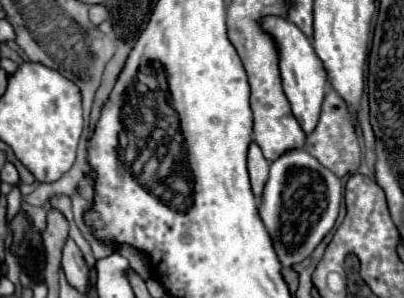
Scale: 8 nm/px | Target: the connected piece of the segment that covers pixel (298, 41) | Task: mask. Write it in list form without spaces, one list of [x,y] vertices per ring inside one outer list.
[[[265,17],[263,27],[275,37],[275,43],[279,47],[279,69],[281,69],[281,79],[283,79],[283,91],[291,103],[291,111],[301,125],[305,133],[311,133],[317,127],[319,113],[321,113],[321,103],[325,99],[325,89],[327,89],[327,77],[321,61],[317,61],[317,55],[313,53],[313,45],[309,37],[297,29],[291,21],[283,17]]]

